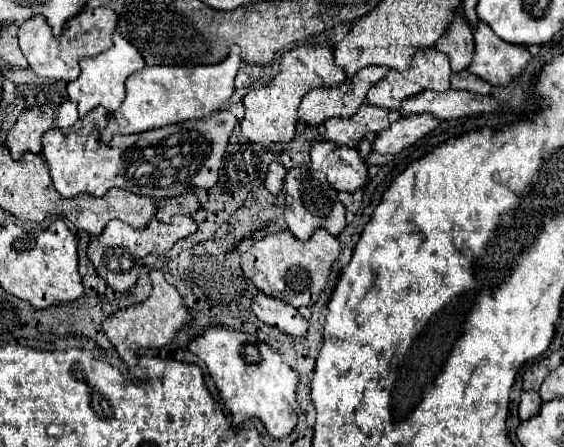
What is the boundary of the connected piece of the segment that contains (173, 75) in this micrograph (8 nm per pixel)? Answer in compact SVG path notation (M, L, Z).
M238 48L222 64L212 66L146 66L126 80L126 98L122 106L108 116L108 126L102 132L102 142L108 144L116 134L140 134L152 128L162 128L174 122L206 118L220 110L234 94L234 78L242 58Z

